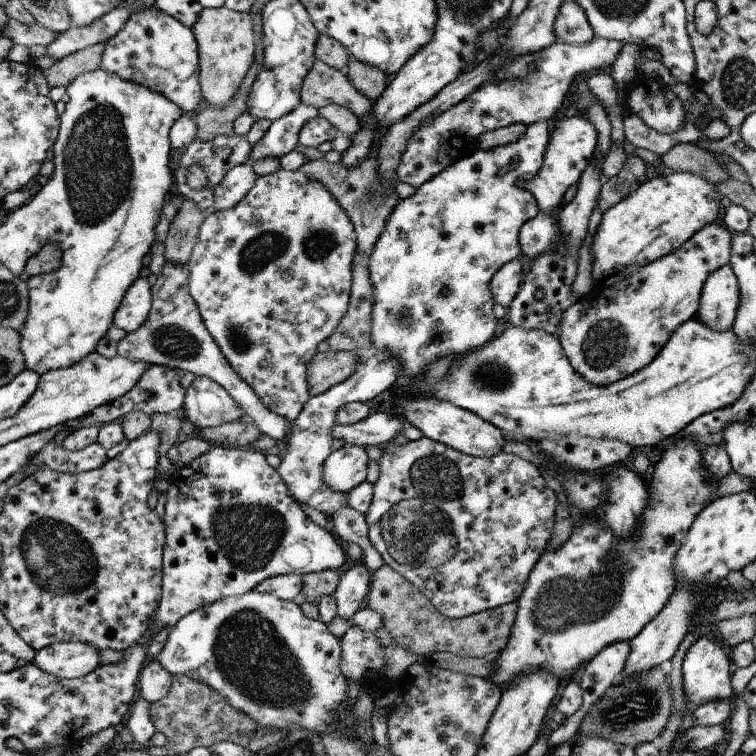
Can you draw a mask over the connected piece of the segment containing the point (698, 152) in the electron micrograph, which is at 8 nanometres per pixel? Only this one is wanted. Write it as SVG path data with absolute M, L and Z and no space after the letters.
M695 143L676 144L672 150L668 150L661 161L665 168L677 172L690 172L703 176L710 184L720 184L730 178L728 170L716 160L710 152L698 147Z

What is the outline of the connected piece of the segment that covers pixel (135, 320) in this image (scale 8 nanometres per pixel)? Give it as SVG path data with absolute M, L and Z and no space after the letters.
M147 276L138 278L126 291L118 310L114 313L113 324L127 333L138 330L152 312L153 291Z

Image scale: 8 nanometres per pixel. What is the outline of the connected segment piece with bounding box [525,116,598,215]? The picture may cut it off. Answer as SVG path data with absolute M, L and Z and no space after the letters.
M570 116L552 123L554 130L546 146L544 160L538 174L526 185L526 190L534 196L542 214L553 214L562 207L566 190L578 183L580 176L594 156L598 144L598 131L596 127L584 117Z

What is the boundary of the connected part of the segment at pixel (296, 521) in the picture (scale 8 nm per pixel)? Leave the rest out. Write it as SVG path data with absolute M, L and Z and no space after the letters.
M212 445L210 450L202 456L198 456L196 460L190 464L181 464L177 466L171 474L170 484L166 492L165 514L163 521L166 522L166 546L165 546L165 580L162 585L162 600L158 605L156 618L154 618L154 634L161 630L172 628L185 617L187 614L193 613L197 608L220 601L221 599L235 597L254 591L254 588L267 578L285 575L297 574L305 575L320 572L322 570L336 570L346 562L346 553L342 550L340 540L333 532L318 526L310 517L308 517L298 503L288 494L286 484L282 482L282 477L278 471L274 469L266 461L266 455L258 452L252 446L246 447L223 447L222 445Z

